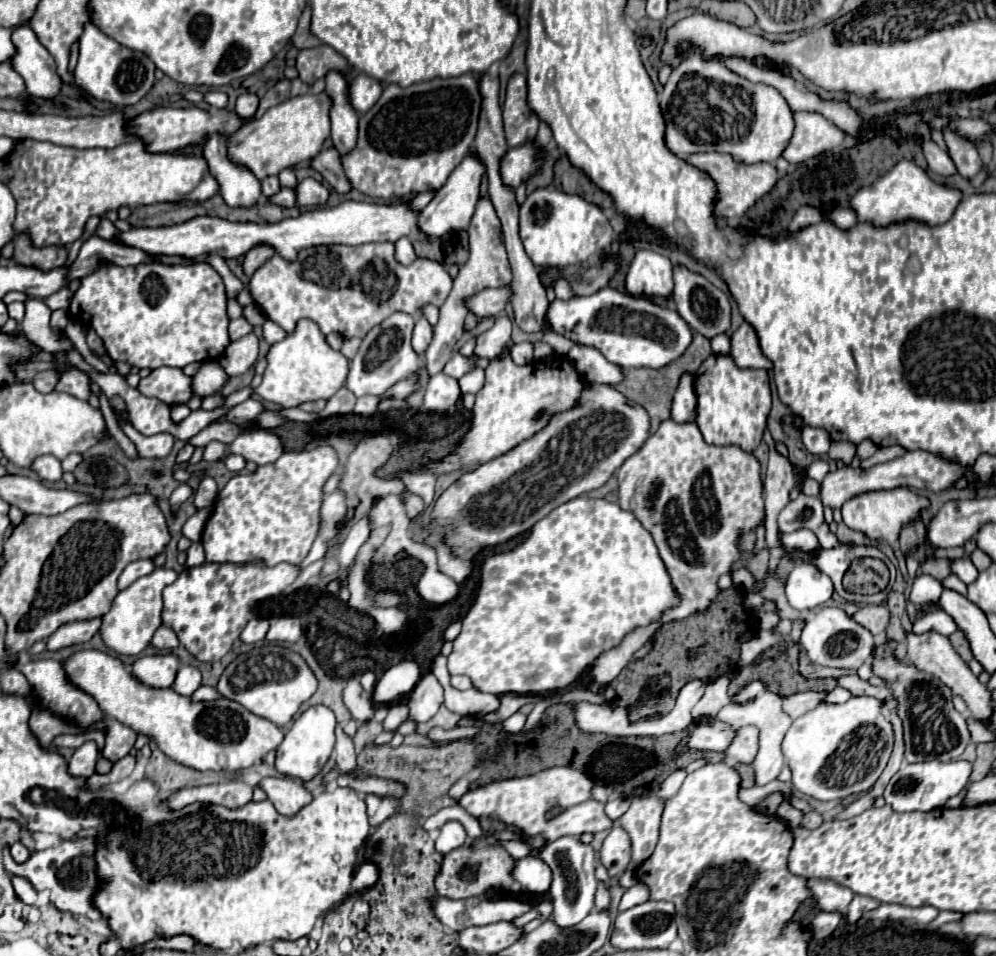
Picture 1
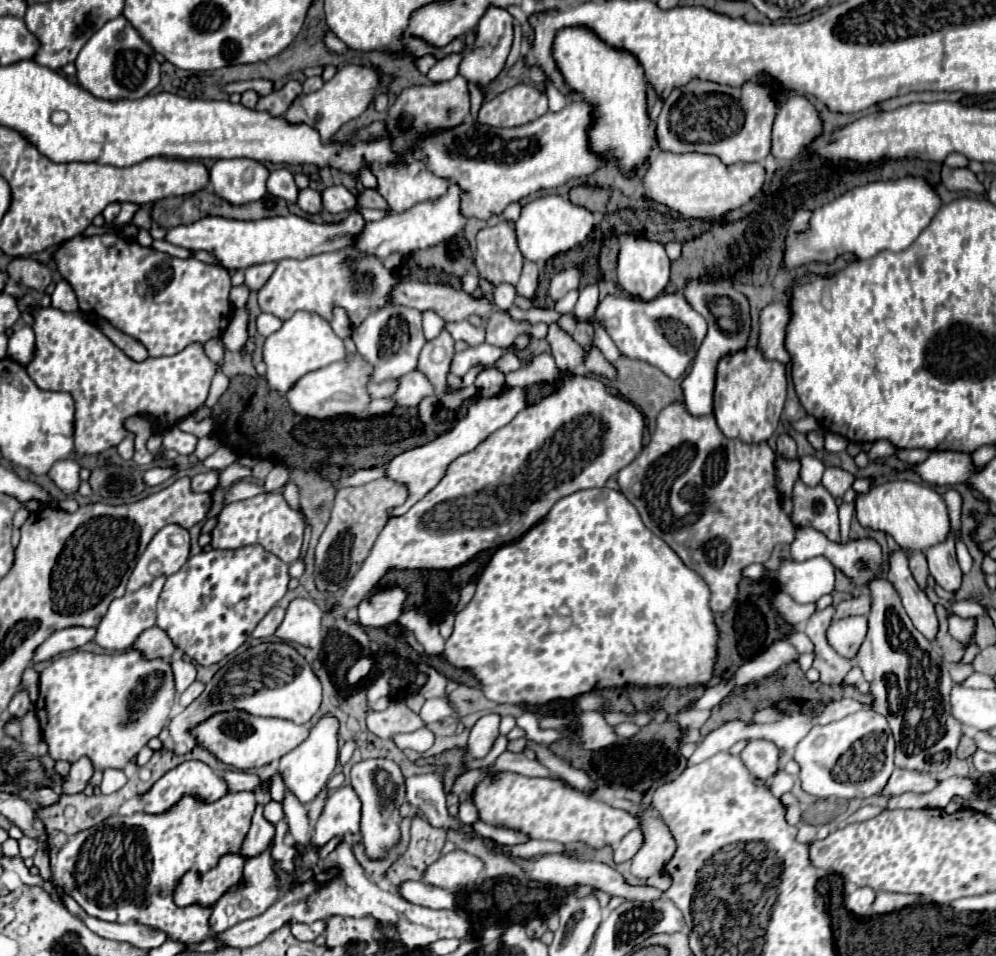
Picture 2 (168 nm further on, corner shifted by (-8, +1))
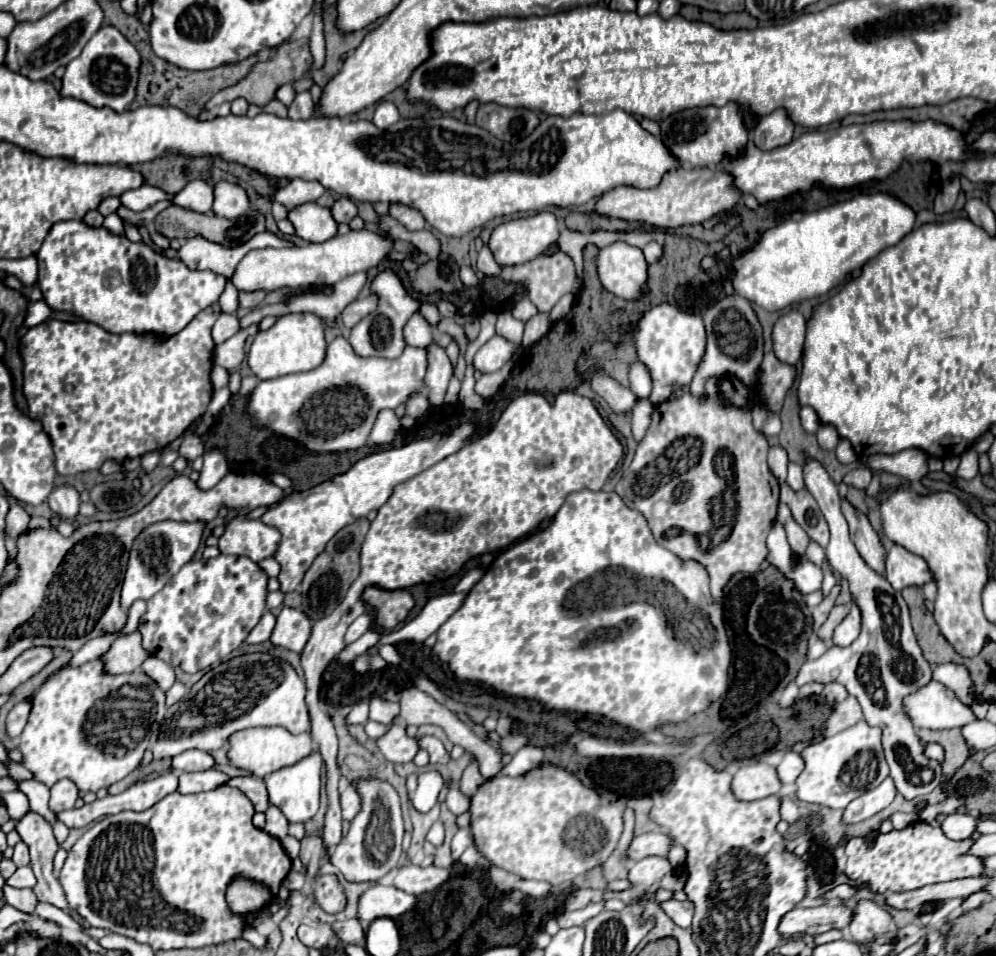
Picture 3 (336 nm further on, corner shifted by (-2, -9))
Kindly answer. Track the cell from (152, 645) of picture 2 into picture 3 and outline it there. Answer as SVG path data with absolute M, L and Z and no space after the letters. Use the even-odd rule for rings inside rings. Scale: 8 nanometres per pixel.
M134 631L132 635L120 635L112 643L112 647L100 657L104 663L104 673L118 675L118 673L132 673L136 671L148 653L140 645L140 633Z

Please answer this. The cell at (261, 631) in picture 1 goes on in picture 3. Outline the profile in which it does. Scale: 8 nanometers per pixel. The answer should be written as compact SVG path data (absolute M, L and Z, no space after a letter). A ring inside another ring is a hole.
M266 611L266 613L262 615L262 619L258 621L258 625L256 625L256 627L250 631L250 635L246 637L246 643L264 643L264 641L268 641L270 635L272 635L274 623L276 623L276 617L274 617L270 611Z

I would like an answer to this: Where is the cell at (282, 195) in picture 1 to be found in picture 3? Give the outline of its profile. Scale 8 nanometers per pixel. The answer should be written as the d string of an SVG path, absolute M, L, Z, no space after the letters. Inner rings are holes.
M318 203L298 205L288 213L288 221L294 225L300 239L312 243L328 241L338 233L338 223L334 221L330 209L320 207Z

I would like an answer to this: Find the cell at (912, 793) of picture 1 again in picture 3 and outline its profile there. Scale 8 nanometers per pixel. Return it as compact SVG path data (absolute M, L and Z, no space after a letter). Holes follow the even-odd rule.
M888 777L876 789L870 789L864 795L856 797L852 803L848 803L848 807L844 809L844 815L842 815L842 823L852 825L852 823L872 817L878 811L886 809L894 797L896 797L896 787L894 787L892 779Z

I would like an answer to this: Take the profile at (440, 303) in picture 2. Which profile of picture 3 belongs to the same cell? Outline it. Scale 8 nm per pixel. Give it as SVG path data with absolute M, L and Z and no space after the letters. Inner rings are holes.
M362 295L360 299L352 301L340 315L340 321L346 329L352 329L362 317L366 317L368 313L376 311L376 297L374 295Z

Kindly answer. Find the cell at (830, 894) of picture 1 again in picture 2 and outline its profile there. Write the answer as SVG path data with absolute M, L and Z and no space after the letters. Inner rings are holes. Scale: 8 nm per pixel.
M858 887L858 889L854 889L854 891L846 897L844 905L846 905L846 909L852 911L854 915L868 915L874 897L876 897L876 893L874 893L872 889Z

